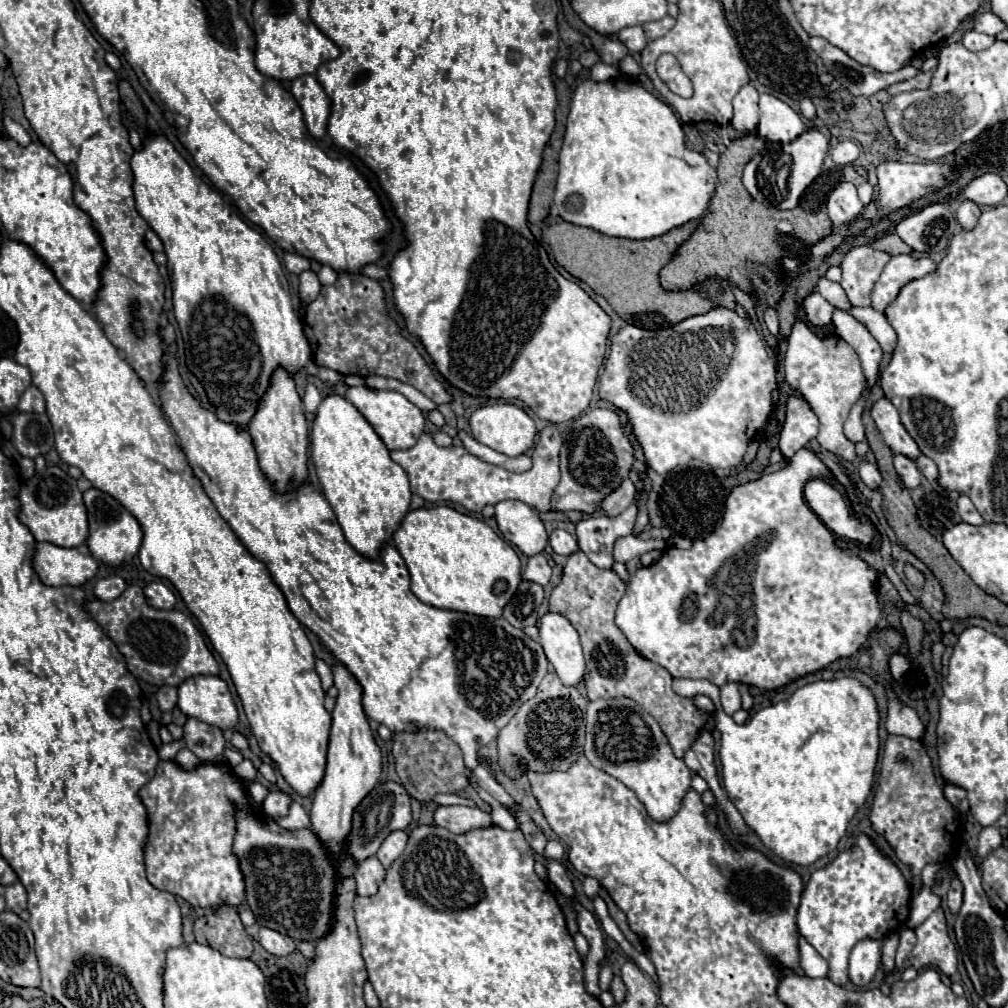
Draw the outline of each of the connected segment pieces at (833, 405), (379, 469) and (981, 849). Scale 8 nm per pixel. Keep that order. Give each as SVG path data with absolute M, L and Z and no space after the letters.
M795 323L789 335L787 353L785 353L785 379L787 383L803 393L805 401L819 419L817 441L823 449L835 453L845 461L855 461L855 445L843 435L843 423L849 415L849 409L867 387L867 379L861 371L861 363L853 347L839 337L817 337L803 323Z
M329 393L315 413L311 459L321 491L335 511L345 539L361 555L377 557L377 551L391 543L393 531L409 511L411 491L407 473L389 457L389 449L357 407L337 393Z
M995 825L983 827L983 831L979 835L979 845L977 845L977 857L979 857L979 861L983 857L987 857L991 851L995 851L1001 845L1001 841L1003 841L1003 837L999 833L999 827L995 827Z

